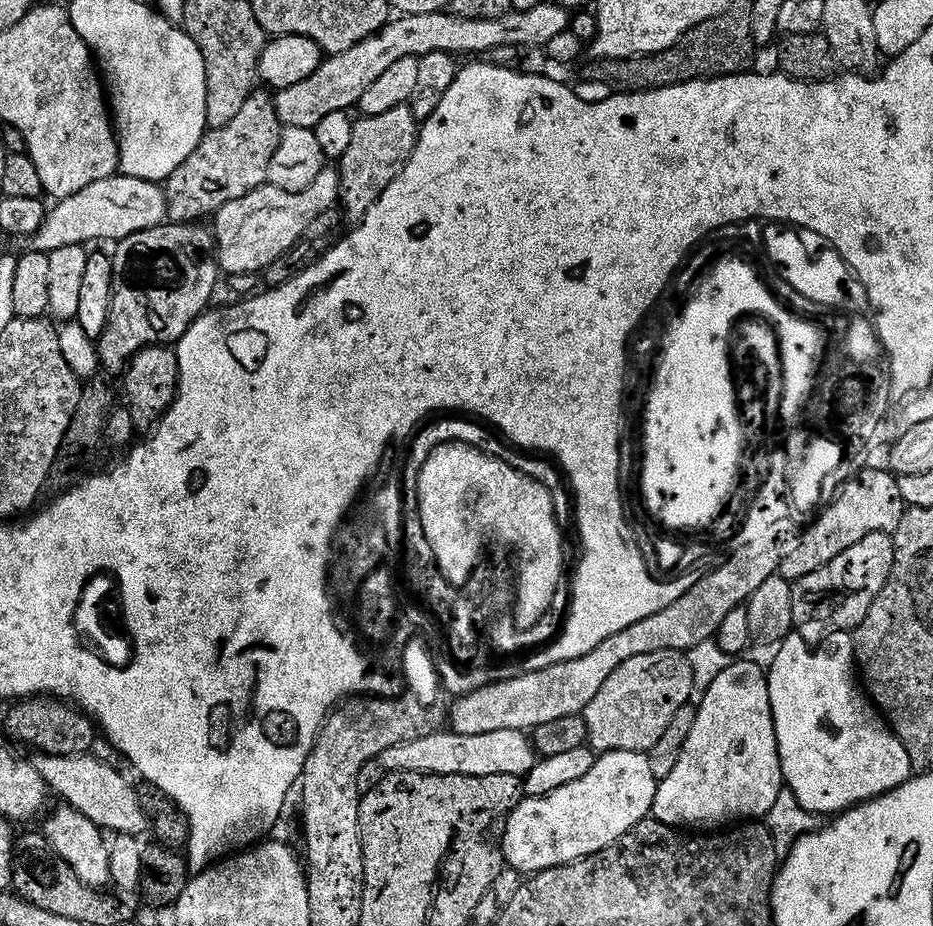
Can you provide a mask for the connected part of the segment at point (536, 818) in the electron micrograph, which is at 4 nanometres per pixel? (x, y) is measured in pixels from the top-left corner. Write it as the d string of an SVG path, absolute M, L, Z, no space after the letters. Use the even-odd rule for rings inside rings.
M603 753L586 778L578 778L578 782L570 782L570 786L545 796L525 798L509 814L502 824L505 865L528 872L524 874L535 874L606 850L638 822L649 819L657 783L645 753Z

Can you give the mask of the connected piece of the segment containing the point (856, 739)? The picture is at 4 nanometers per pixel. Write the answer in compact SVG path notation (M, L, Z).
M836 630L829 636L832 637L817 652L812 652L811 646L797 634L788 636L779 645L780 653L768 672L772 717L785 785L807 812L815 812L821 818L835 817L875 796L886 794L914 775L906 746L902 746L899 738L892 733L892 727L866 695L858 679L853 633Z

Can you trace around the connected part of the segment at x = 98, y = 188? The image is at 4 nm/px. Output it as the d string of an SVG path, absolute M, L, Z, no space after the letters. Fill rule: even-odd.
M117 174L106 178L102 182L94 182L94 186L86 186L86 190L80 190L70 198L59 201L56 209L45 215L42 226L30 237L30 248L33 252L53 252L62 250L62 246L92 246L95 240L113 240L119 242L125 240L130 234L138 234L142 230L157 228L168 220L168 194L159 183L150 180L130 178L123 174Z

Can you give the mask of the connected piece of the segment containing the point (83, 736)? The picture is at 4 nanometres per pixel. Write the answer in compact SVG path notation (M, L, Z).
M29 698L13 703L8 712L8 717L4 720L3 731L9 740L17 745L29 744L32 748L37 748L37 753L45 756L82 756L93 751L92 743L98 740L98 728L93 717L84 715L79 708L71 703L55 698Z

